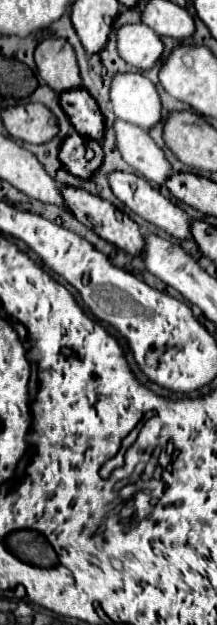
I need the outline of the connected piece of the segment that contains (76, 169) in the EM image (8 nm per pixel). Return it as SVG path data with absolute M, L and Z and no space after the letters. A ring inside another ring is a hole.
M80 133L66 137L60 147L60 161L64 169L78 179L92 179L92 175L98 171L98 165L102 165L102 155L102 145L82 137Z

